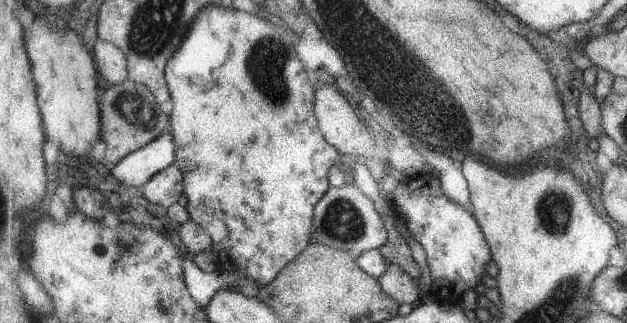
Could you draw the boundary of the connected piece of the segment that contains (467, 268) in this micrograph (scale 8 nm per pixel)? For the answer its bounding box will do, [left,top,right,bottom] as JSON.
[392,173,493,305]

